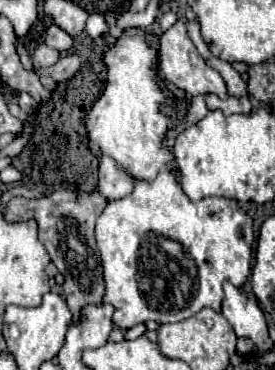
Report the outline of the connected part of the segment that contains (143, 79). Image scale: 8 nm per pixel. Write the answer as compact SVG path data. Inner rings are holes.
M142 29L124 31L124 35L116 41L116 45L104 53L104 61L108 67L106 89L104 89L102 97L94 103L92 111L88 113L88 137L90 137L90 141L98 143L98 149L102 153L108 153L112 159L116 159L118 165L124 167L134 179L144 179L144 181L154 179L154 175L158 175L158 171L162 167L170 167L172 153L162 147L162 137L164 137L168 127L176 125L174 119L164 117L160 113L160 105L166 101L166 95L162 93L158 83L154 81L154 75L156 75L154 59L156 59L156 51L148 47Z

